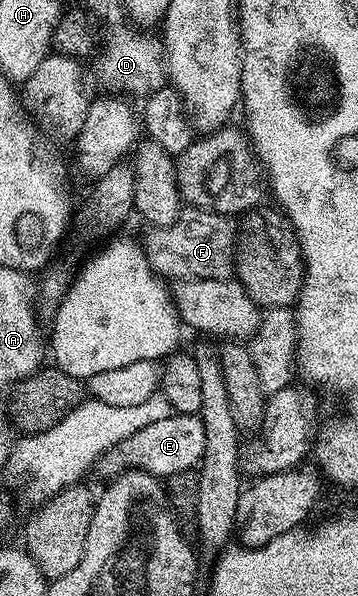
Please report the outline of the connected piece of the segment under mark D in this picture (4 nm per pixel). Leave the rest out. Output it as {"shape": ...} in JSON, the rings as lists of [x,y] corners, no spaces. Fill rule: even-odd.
{"shape":[[[117,22],[106,24],[105,30],[109,35],[106,38],[104,35],[103,45],[100,47],[101,55],[99,50],[92,59],[93,70],[97,73],[98,80],[109,89],[106,91],[120,92],[125,96],[133,96],[129,94],[148,96],[161,89],[167,82],[165,44],[158,35],[156,38],[151,34],[153,32],[142,32],[132,25],[129,26],[120,26]],[[104,42],[105,47],[103,47]]]}

